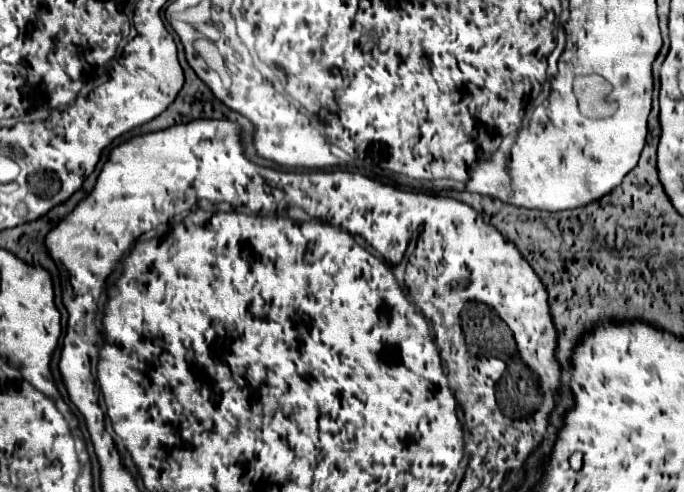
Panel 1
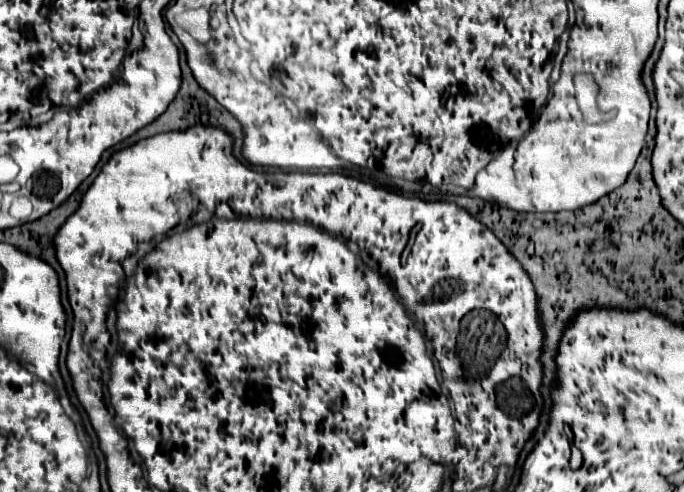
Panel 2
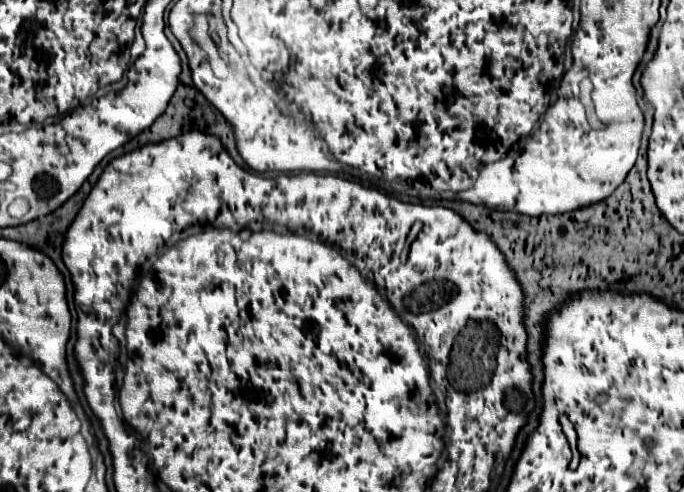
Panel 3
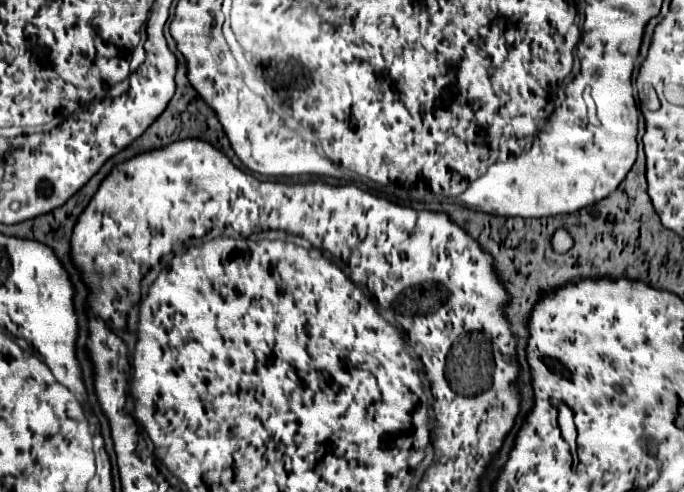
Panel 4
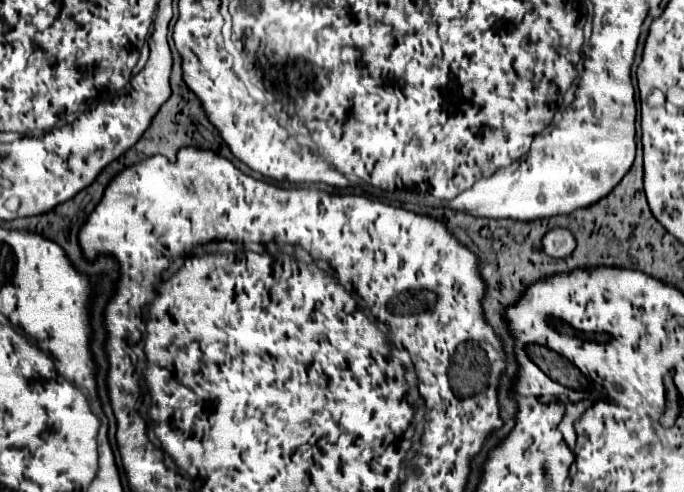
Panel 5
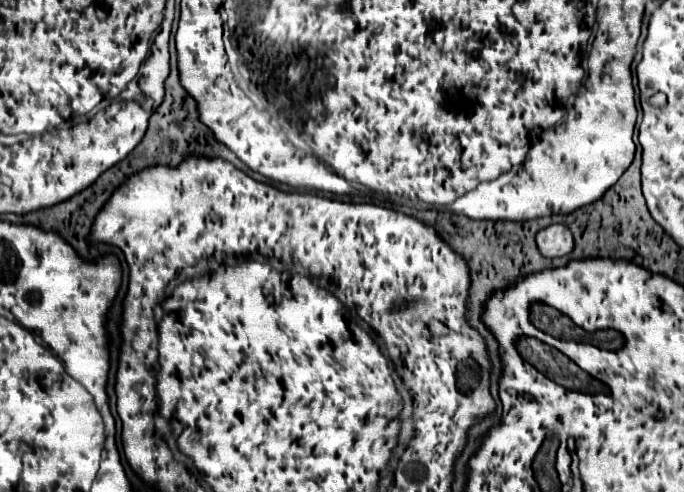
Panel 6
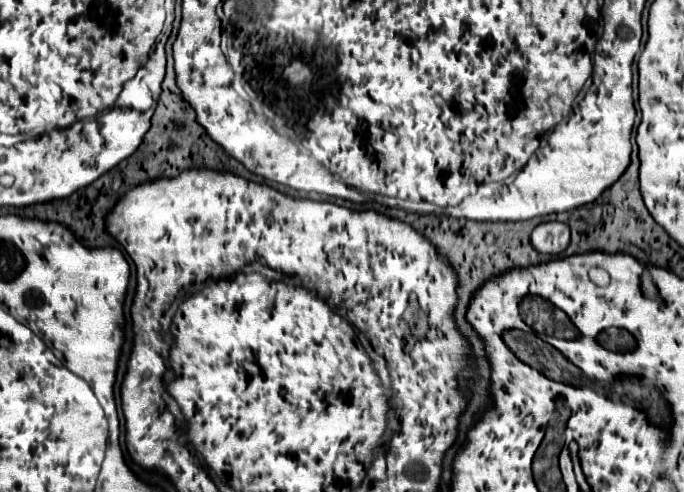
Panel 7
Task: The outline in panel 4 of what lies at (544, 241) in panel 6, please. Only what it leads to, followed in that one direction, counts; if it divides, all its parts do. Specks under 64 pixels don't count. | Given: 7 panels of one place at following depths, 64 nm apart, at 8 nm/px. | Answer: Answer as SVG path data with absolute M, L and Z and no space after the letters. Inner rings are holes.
M556 230L556 234L554 234L554 238L552 238L552 246L554 246L554 250L556 252L568 252L570 248L572 248L572 238L570 238L570 234L566 232L566 230Z

